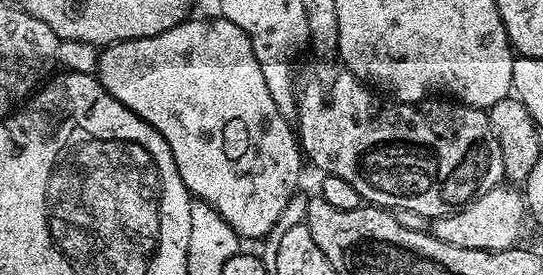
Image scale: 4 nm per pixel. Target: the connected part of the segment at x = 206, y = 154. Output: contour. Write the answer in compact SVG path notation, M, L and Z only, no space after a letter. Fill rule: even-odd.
M189 17L183 23L166 29L166 33L158 33L154 37L142 37L141 39L121 39L115 43L109 43L99 52L98 78L100 84L107 89L112 96L122 105L126 105L138 117L142 117L151 127L158 129L162 137L170 145L174 153L174 161L178 165L178 173L186 185L189 195L197 200L211 205L222 218L236 230L241 240L260 239L272 231L272 226L284 215L288 202L296 195L296 186L300 183L300 157L302 159L302 146L293 124L279 111L271 95L266 77L263 76L263 65L255 57L255 51L251 45L251 39L238 25L232 24L228 19L215 17L216 19L195 19Z

